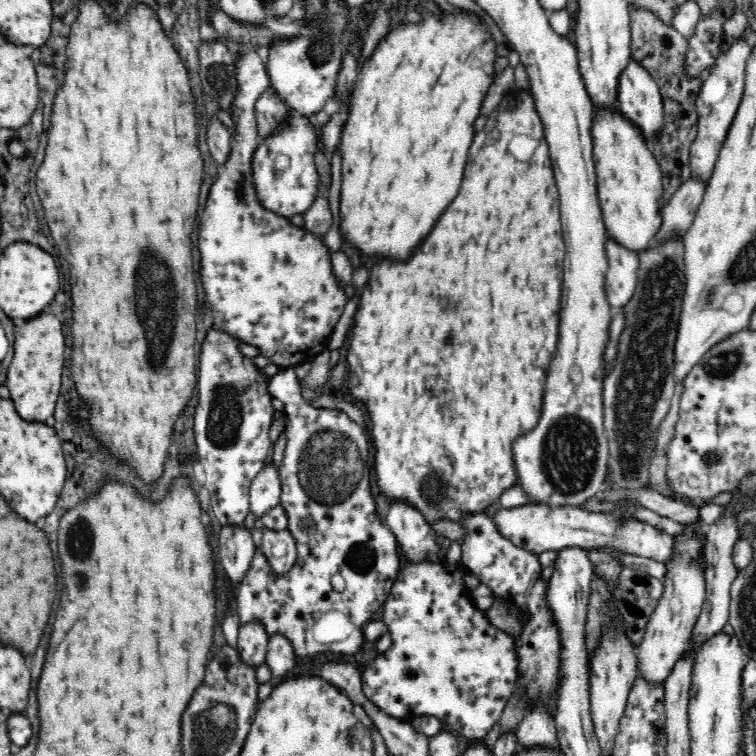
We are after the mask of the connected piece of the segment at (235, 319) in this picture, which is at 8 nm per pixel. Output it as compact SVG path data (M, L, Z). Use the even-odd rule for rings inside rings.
M242 50L234 62L238 90L234 100L232 122L236 134L228 160L219 168L218 176L210 188L210 196L204 206L204 214L198 228L198 250L200 250L200 274L202 286L206 290L206 306L212 310L212 326L229 334L244 344L256 346L259 354L268 357L272 364L280 368L295 367L302 362L312 362L327 348L330 335L334 332L344 306L349 297L344 293L344 285L338 285L332 273L331 252L317 236L294 225L289 218L274 213L258 201L253 180L252 162L255 150L260 144L260 133L255 116L257 99L270 86L269 74L262 58L252 50Z

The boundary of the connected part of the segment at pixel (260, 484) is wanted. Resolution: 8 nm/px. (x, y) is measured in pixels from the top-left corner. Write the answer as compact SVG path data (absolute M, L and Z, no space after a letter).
M271 459L265 462L260 473L253 478L249 490L250 511L259 519L274 506L280 505L282 481Z

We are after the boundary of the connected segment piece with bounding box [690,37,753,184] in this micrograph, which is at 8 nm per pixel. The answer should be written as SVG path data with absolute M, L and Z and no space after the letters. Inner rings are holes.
M744 37L721 52L718 58L708 68L705 68L699 78L702 81L700 92L696 100L698 122L697 136L690 146L690 169L692 178L697 178L707 184L718 160L718 155L724 140L732 126L732 121L737 116L737 111L742 102L745 87L745 66L750 56L751 48Z

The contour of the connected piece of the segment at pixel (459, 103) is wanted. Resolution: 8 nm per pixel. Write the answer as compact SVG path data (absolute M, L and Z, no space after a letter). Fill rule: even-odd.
M438 6L435 9L421 11L420 22L401 21L386 33L380 42L375 46L374 52L364 61L359 68L359 73L353 88L352 103L350 103L350 114L346 118L346 124L341 136L341 157L342 157L342 182L339 203L339 215L341 223L339 229L342 240L350 243L354 249L364 254L378 254L380 258L394 258L394 260L406 260L414 249L420 246L420 242L430 234L434 228L434 222L440 218L440 214L448 208L448 204L458 196L462 174L469 160L468 150L472 145L475 129L474 121L483 116L484 100L488 88L494 82L494 62L498 58L496 53L497 43L494 41L490 28L482 23L472 13L447 12Z

